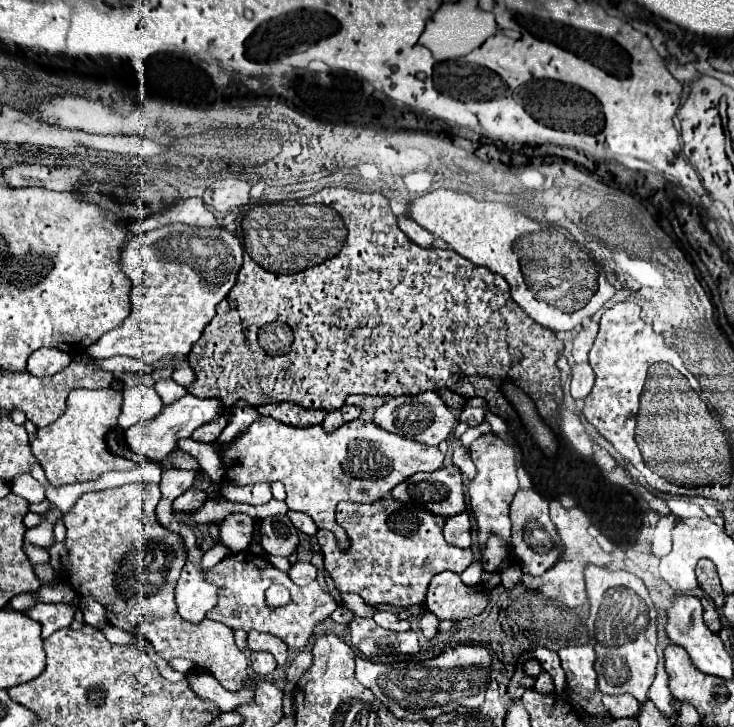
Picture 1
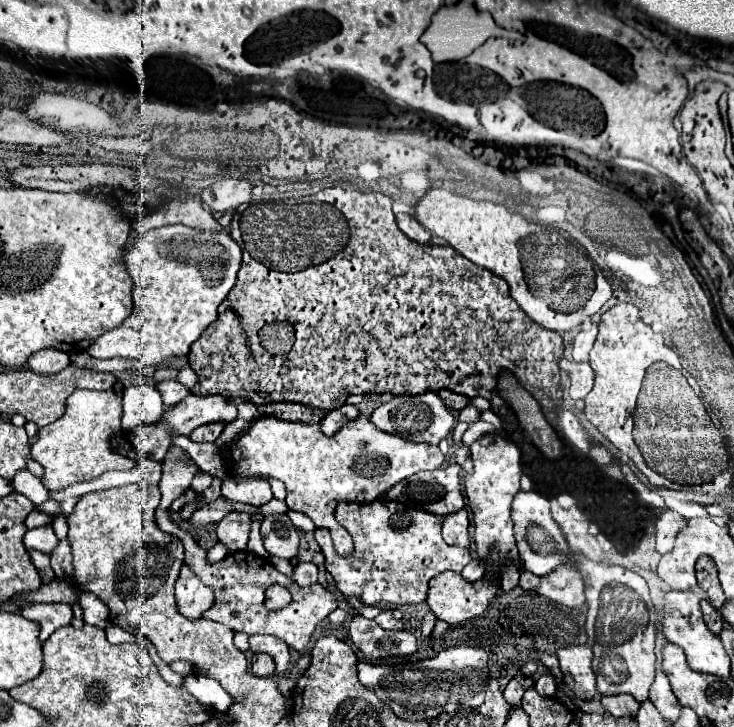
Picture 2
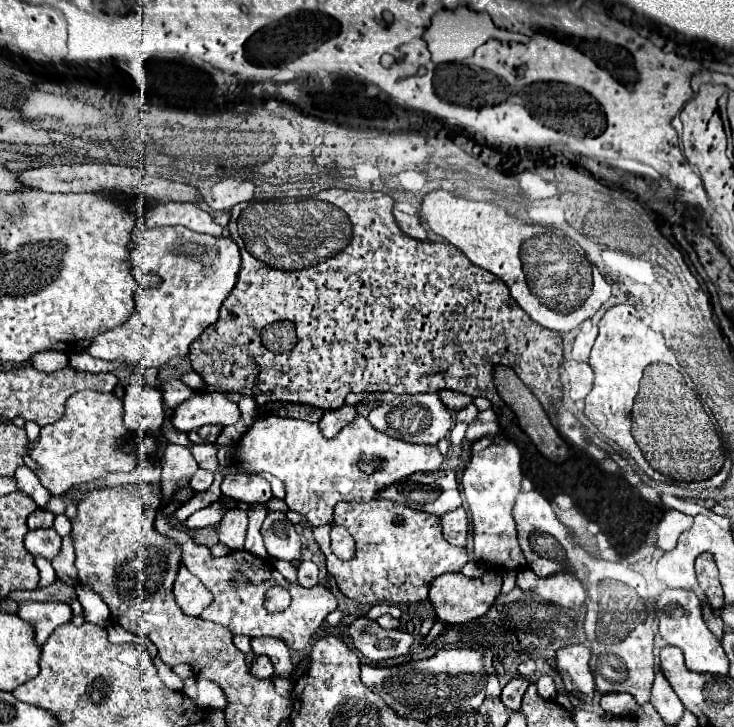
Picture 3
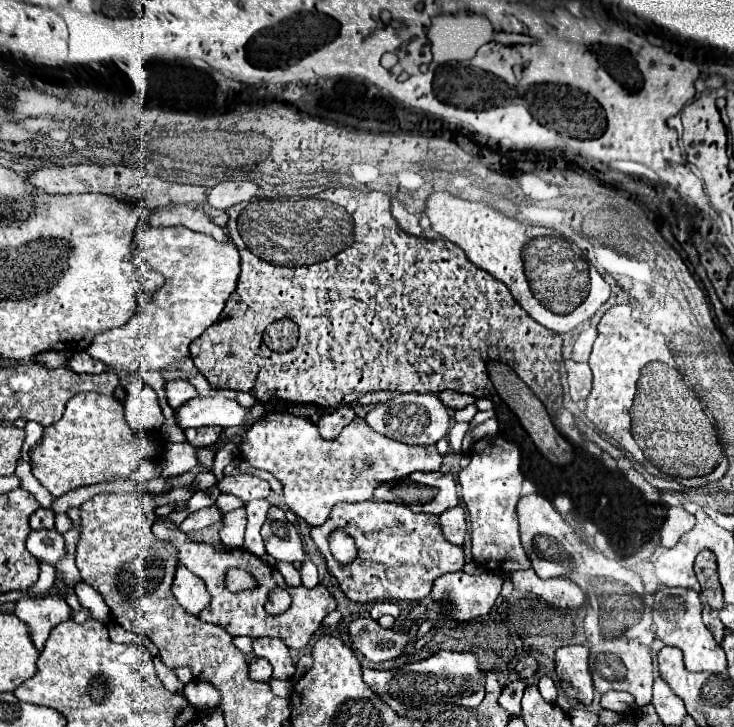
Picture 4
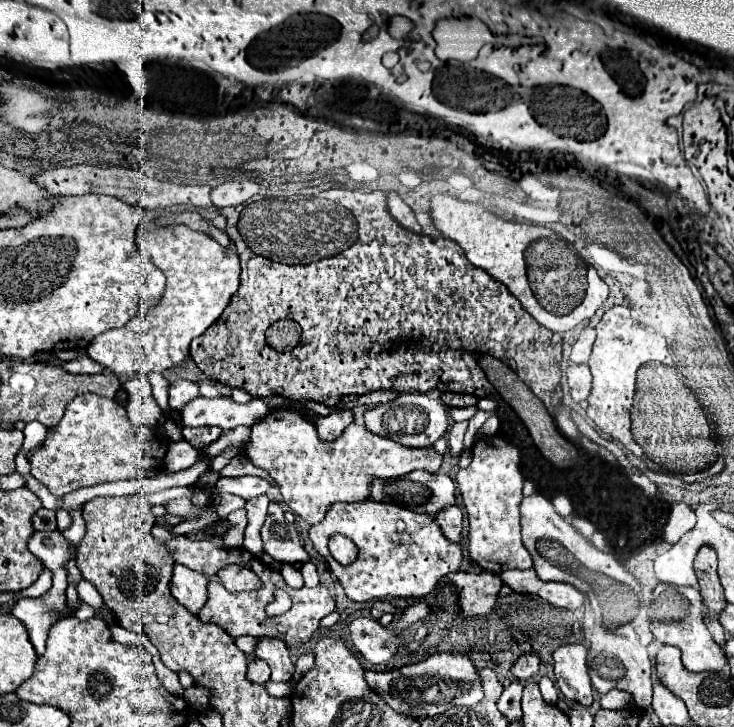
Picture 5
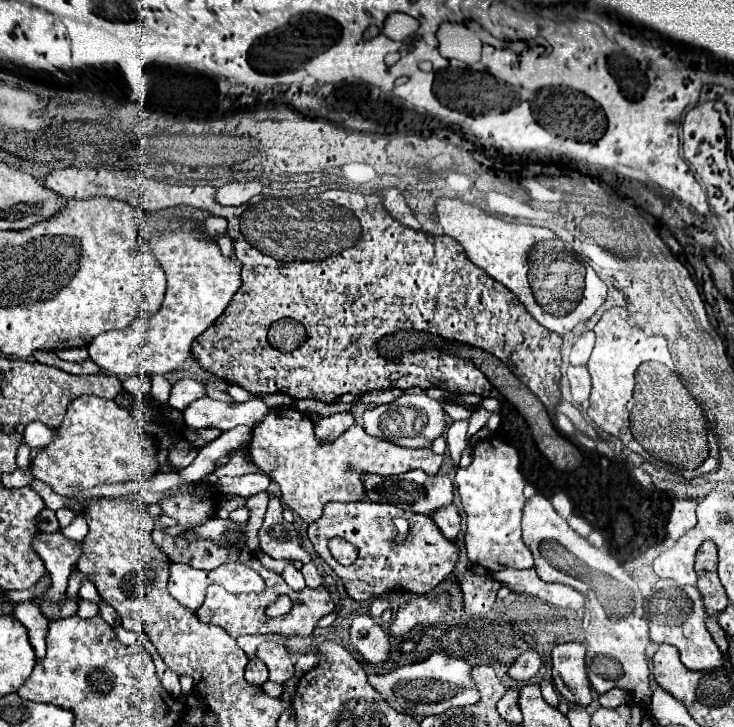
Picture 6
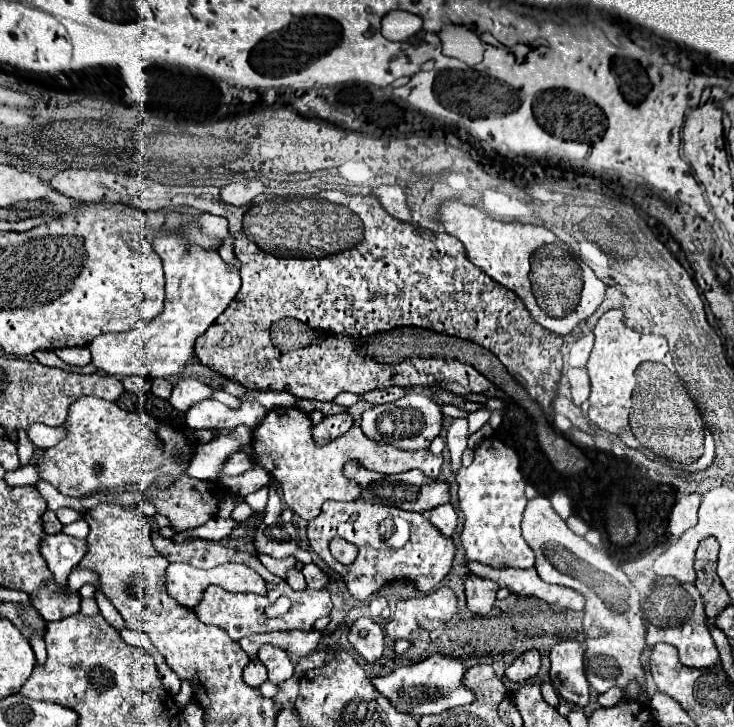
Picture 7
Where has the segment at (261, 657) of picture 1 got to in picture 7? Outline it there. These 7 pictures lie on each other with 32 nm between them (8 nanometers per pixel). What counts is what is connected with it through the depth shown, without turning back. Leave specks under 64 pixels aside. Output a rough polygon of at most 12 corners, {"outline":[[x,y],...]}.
{"outline":[[258,658],[244,668],[244,682],[258,688],[268,680]]}

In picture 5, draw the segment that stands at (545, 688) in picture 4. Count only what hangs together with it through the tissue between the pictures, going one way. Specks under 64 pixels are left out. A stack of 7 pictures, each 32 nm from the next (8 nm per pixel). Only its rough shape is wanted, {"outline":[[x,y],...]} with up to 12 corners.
{"outline":[[550,678],[538,682],[548,704],[558,702],[558,690]]}

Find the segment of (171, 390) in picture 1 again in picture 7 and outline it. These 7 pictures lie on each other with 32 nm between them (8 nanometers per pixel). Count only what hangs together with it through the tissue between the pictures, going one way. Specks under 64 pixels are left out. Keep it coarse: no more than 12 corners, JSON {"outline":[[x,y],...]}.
{"outline":[[190,378],[178,380],[170,404],[186,412],[215,390]]}

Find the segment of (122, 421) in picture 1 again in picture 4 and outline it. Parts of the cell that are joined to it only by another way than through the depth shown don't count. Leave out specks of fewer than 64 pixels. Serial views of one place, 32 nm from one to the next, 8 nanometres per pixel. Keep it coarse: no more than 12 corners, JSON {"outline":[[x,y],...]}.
{"outline":[[144,380],[125,386],[126,422],[158,430],[164,414]]}

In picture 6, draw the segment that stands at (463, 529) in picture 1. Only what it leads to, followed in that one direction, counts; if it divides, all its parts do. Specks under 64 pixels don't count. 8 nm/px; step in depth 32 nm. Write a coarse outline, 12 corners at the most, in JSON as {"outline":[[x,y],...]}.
{"outline":[[450,504],[432,514],[448,540],[460,532],[460,510]]}

